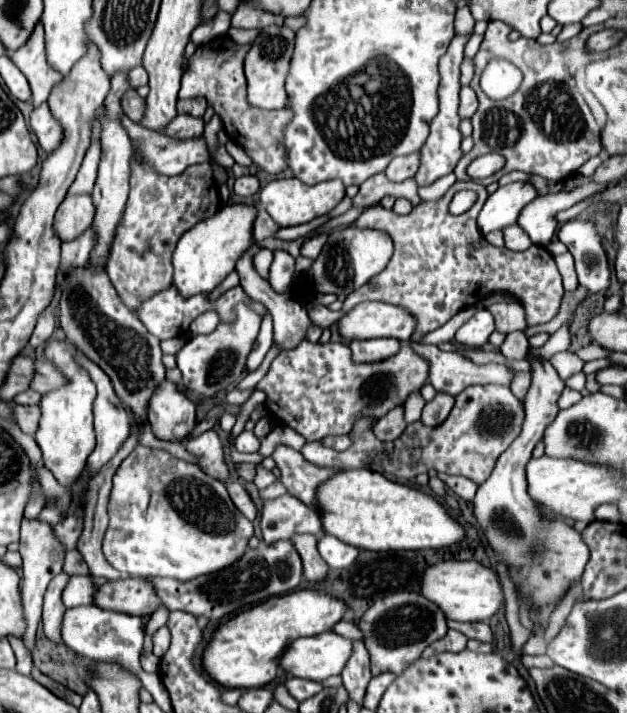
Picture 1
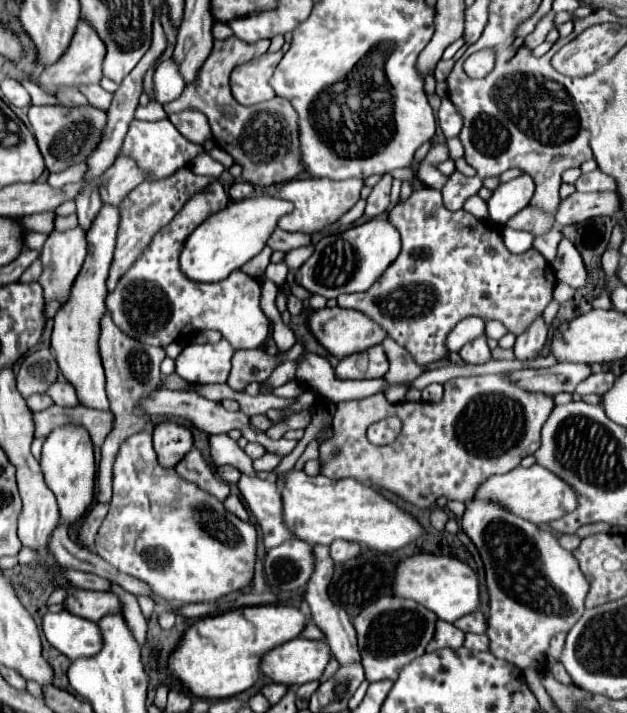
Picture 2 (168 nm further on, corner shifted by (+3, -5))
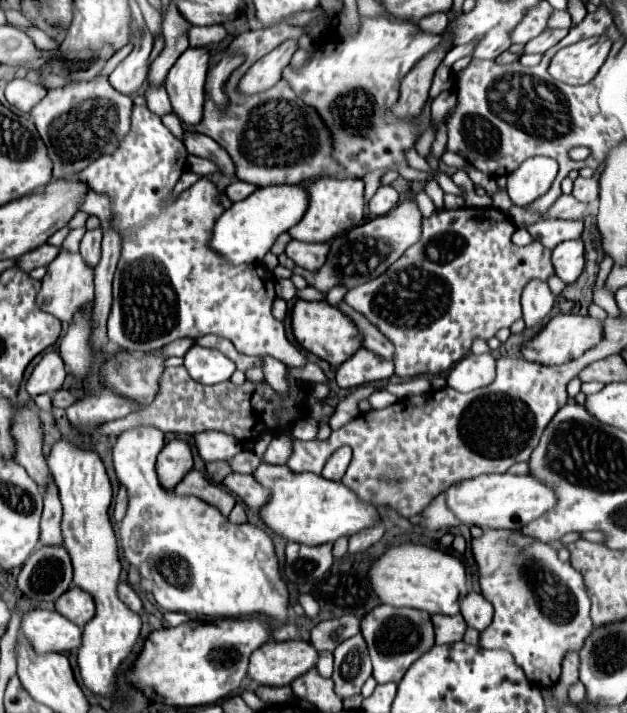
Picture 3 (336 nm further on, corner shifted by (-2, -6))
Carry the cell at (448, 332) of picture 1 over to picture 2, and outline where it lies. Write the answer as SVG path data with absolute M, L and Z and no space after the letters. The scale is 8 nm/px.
M467 317L451 329L451 333L445 339L445 347L447 347L447 351L459 351L465 343L469 343L469 339L475 339L483 331L485 331L485 321L483 319Z

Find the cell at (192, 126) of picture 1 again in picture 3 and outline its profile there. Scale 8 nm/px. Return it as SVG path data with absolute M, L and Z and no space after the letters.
M134 106L130 132L120 142L118 150L94 160L78 174L78 178L84 178L90 188L110 198L112 228L122 236L122 254L114 274L114 304L108 318L110 342L130 352L150 352L178 338L216 334L228 338L242 354L270 354L286 366L304 366L306 358L284 336L284 324L272 316L272 302L276 298L274 286L268 286L272 284L272 272L266 272L262 264L228 264L224 256L210 248L214 224L224 212L218 204L218 196L180 194L174 202L168 200L178 182L184 154L188 154L184 144L170 134L160 116L152 114L146 106Z

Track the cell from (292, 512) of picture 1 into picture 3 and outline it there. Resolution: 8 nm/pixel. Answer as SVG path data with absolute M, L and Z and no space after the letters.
M230 472L222 480L222 486L230 494L236 494L252 510L260 510L260 506L268 500L268 492L264 492L264 488L260 484L256 484L256 480L252 476L246 476L246 474Z

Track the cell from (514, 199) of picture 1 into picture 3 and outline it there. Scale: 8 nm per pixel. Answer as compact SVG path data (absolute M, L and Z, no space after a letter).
M528 158L520 164L520 168L508 174L508 196L516 206L528 206L536 198L544 196L552 186L558 174L558 164L552 158Z

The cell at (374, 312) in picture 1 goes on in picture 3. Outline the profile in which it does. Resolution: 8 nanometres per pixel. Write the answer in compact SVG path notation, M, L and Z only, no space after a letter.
M296 300L292 308L292 334L304 350L330 362L332 366L340 366L360 348L360 334L356 332L356 326L352 326L352 320L328 302Z

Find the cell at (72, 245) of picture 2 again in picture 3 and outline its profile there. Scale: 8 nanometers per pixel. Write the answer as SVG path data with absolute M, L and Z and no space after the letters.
M62 250L60 256L48 266L48 272L42 280L42 288L36 296L36 304L40 306L40 310L70 324L74 320L76 312L80 312L80 308L84 308L84 304L94 302L94 276L92 276L92 272L94 270L90 266L86 266L78 254Z

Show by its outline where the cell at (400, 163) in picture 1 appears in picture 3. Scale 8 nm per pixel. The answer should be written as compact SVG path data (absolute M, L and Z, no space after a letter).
M380 186L372 200L368 202L368 210L372 216L384 216L398 204L398 192L392 186Z

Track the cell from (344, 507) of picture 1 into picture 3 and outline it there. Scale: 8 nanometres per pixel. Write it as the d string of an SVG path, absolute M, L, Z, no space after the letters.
M262 462L252 476L270 492L270 498L260 508L258 516L284 540L300 542L306 546L320 546L326 542L336 542L346 534L352 536L354 532L360 532L376 522L376 506L358 500L358 496L354 496L354 492L342 482L332 482L324 476L308 472L298 474L288 466L276 466L268 462Z

